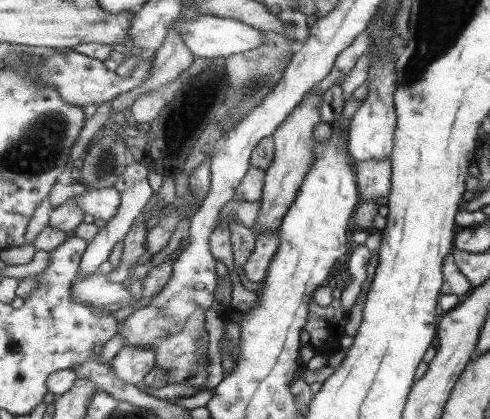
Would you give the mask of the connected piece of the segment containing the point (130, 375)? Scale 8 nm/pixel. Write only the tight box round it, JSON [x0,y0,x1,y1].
[110,345,157,386]

